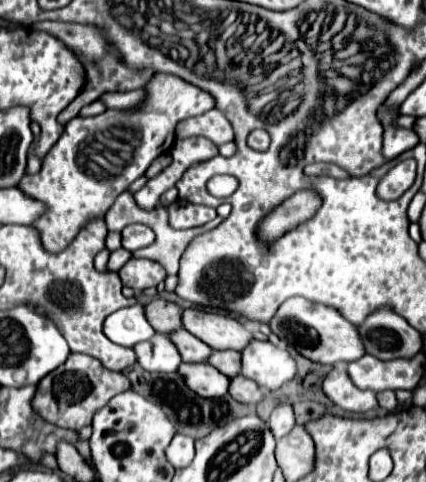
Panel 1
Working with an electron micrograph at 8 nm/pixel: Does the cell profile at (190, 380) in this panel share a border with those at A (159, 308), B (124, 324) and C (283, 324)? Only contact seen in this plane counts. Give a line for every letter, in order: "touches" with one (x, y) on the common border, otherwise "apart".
A: apart
B: apart
C: apart

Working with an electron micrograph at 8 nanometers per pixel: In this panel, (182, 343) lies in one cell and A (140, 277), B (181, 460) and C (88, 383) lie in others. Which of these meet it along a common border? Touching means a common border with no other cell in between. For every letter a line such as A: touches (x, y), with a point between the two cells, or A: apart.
A: apart
B: apart
C: apart

